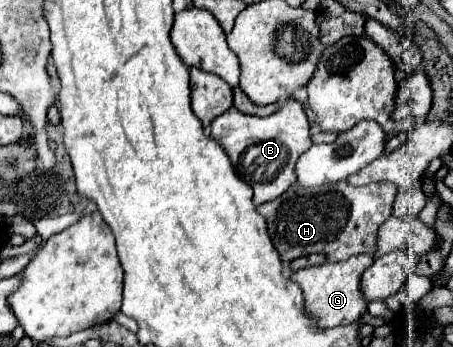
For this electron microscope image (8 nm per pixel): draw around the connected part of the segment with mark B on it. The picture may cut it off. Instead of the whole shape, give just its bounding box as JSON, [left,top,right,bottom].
[210,97,312,205]

